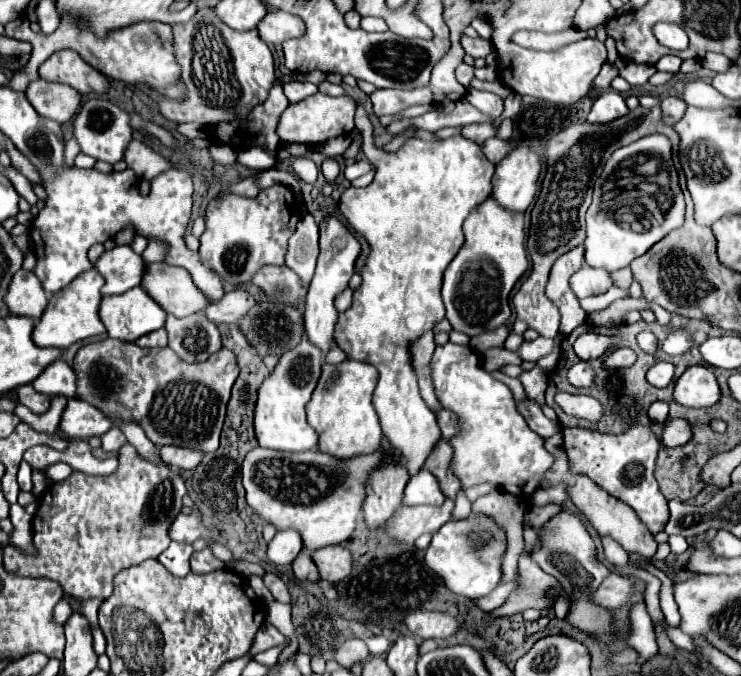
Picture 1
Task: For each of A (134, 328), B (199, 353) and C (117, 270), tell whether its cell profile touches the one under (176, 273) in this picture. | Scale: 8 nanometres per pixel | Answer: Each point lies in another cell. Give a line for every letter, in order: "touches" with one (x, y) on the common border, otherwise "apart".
A: touches (154, 299)
B: touches (184, 317)
C: touches (144, 273)

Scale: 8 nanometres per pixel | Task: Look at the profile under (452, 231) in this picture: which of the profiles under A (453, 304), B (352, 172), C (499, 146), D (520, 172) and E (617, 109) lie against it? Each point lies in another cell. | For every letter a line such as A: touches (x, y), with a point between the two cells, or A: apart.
A: touches (456, 254)
B: touches (369, 162)
C: touches (486, 156)
D: touches (491, 180)
E: apart

